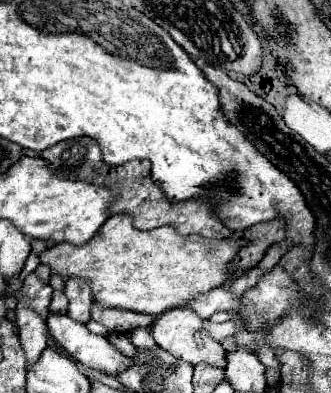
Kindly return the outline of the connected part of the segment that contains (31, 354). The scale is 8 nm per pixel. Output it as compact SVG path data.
M16 293L16 299L18 299L16 325L20 329L20 343L26 353L26 367L30 369L40 359L40 353L48 347L48 343L46 343L48 327L46 327L44 319L38 317L36 311L22 305L20 293Z

